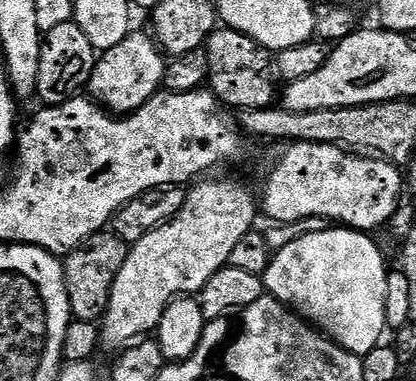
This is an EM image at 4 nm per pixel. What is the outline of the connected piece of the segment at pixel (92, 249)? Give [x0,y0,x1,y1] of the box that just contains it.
[62,231,127,323]

